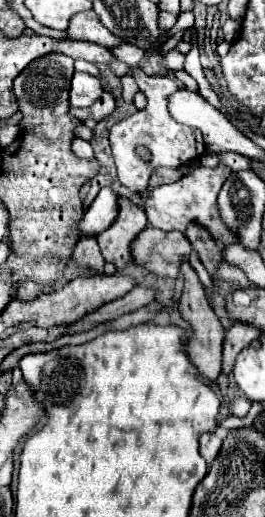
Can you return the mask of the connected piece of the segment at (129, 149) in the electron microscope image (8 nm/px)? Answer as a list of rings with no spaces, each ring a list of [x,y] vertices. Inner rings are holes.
[[[133,69],[135,81],[139,85],[139,89],[147,95],[147,107],[143,111],[137,111],[135,115],[115,123],[111,127],[111,151],[117,163],[117,173],[119,173],[119,181],[131,189],[131,191],[139,191],[145,189],[153,171],[157,167],[171,167],[171,169],[179,169],[181,165],[185,165],[187,161],[193,161],[197,157],[203,155],[205,151],[205,143],[203,143],[203,135],[199,129],[189,129],[185,125],[179,125],[171,115],[169,115],[169,95],[179,91],[177,81],[169,79],[169,77],[149,77],[145,75],[141,69]],[[137,147],[145,147],[151,153],[149,161],[143,161],[137,155]]]

